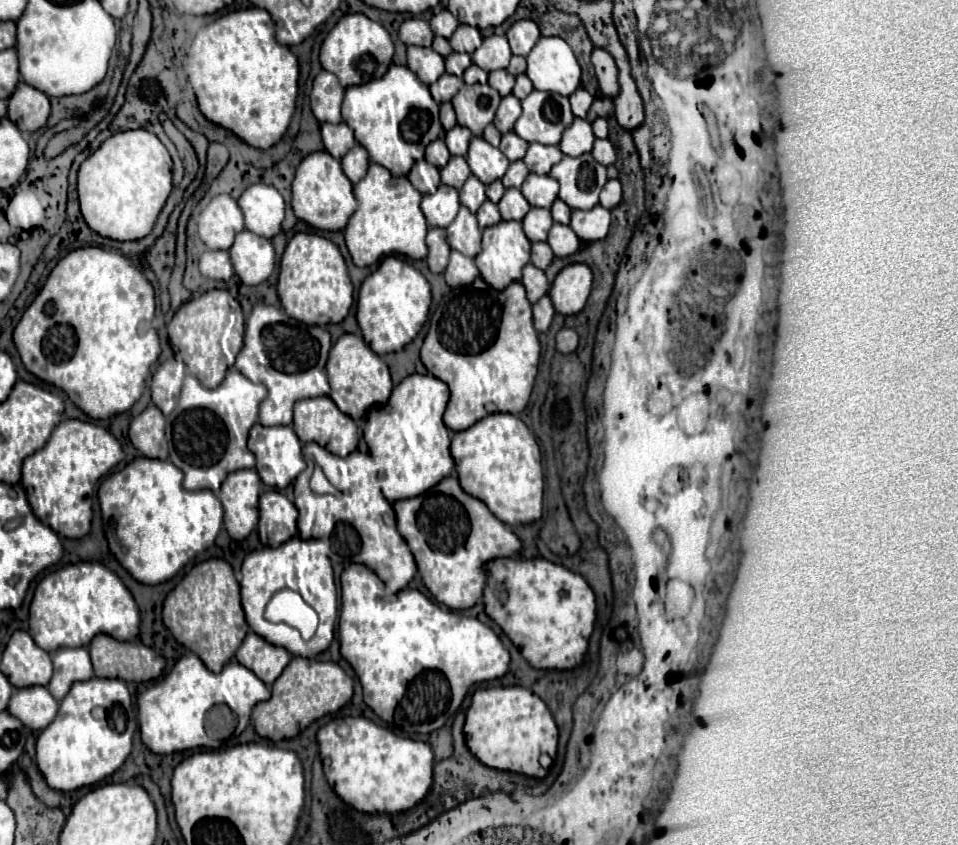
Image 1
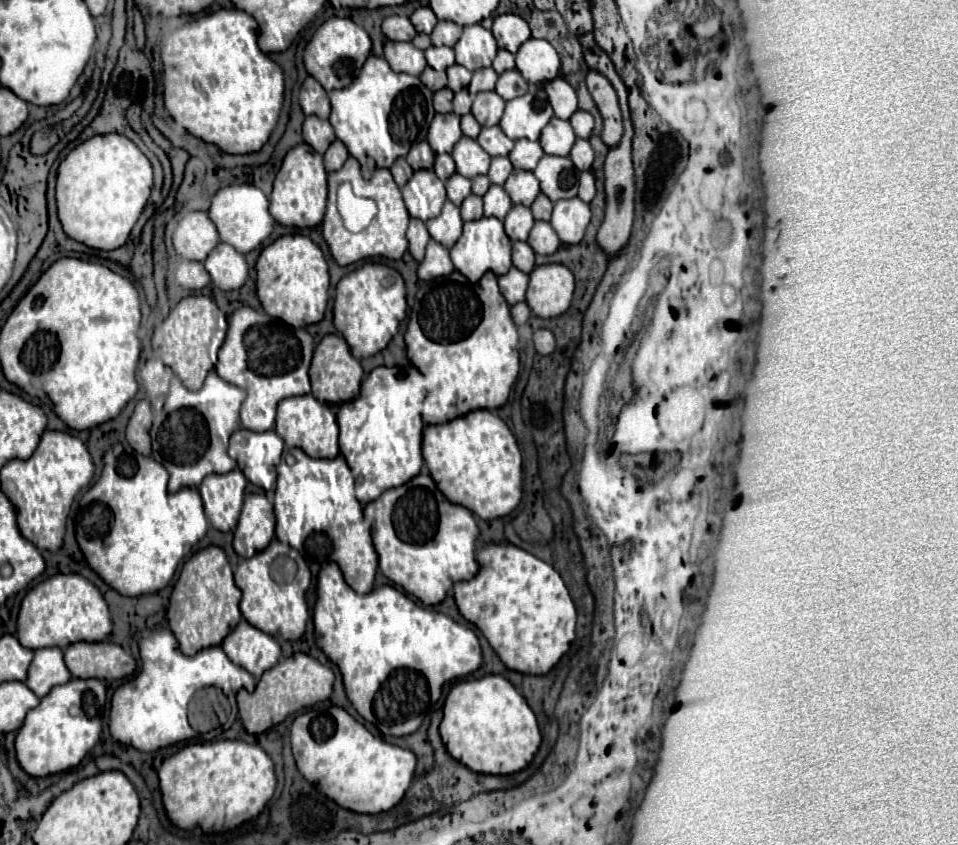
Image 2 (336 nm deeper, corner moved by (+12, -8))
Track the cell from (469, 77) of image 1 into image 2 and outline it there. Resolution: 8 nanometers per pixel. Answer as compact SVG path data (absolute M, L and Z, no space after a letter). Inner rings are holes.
M453 64L451 68L447 68L447 76L449 76L447 88L451 88L453 92L459 92L461 88L465 88L471 82L471 72L459 64Z

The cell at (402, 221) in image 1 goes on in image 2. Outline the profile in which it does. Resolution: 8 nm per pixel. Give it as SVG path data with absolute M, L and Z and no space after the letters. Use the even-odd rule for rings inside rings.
M349 156L349 160L345 162L345 166L339 172L329 174L329 200L327 200L327 214L325 214L325 220L323 220L323 238L329 244L329 250L331 250L337 264L347 266L347 264L359 262L363 258L373 258L373 256L399 260L405 254L405 250L409 248L409 242L407 242L407 236L405 236L407 224L409 224L409 212L403 204L399 186L395 184L395 180L393 180L393 176L387 168L375 170L371 180L365 180L363 174L361 174L359 162L353 156ZM343 182L351 182L355 194L365 196L365 198L373 198L377 202L377 208L379 208L379 212L373 218L373 222L369 224L369 228L359 232L359 234L353 234L343 226L343 218L337 212L337 206L335 206L335 192L337 192L339 184L343 184Z

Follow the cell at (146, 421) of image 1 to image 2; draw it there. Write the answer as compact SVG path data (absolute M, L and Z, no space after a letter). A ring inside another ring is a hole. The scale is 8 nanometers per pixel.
M139 400L135 406L133 416L129 418L125 436L127 442L131 444L131 448L135 448L135 452L149 456L151 454L151 438L149 438L149 428L151 428L151 406L147 400Z

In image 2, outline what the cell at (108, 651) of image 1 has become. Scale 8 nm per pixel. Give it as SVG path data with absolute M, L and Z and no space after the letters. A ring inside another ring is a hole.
M111 642L69 644L65 648L65 664L75 678L99 680L121 680L137 668L135 658Z

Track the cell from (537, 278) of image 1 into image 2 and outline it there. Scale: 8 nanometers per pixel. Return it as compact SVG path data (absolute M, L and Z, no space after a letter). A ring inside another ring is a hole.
M511 268L507 274L499 276L501 294L505 296L505 300L507 300L511 306L525 300L527 284L529 284L529 276L527 276L525 272L519 272L517 268Z

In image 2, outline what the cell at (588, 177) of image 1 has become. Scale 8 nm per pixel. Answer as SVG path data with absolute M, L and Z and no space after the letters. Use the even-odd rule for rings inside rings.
M545 154L537 168L533 170L541 184L541 192L551 200L567 200L577 196L577 180L579 180L579 170L571 162L571 158L561 158L561 156L551 156Z

